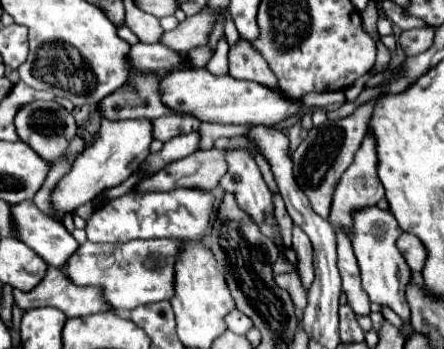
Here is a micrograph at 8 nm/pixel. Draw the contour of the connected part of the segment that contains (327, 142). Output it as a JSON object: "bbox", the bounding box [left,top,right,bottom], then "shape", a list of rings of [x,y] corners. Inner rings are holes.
{"bbox":[291,100,375,220],"shape":[[[375,100],[359,106],[349,118],[343,118],[343,120],[337,120],[337,122],[329,122],[327,120],[323,126],[313,128],[307,134],[307,138],[301,142],[301,146],[291,156],[291,160],[293,160],[293,176],[295,176],[297,184],[299,184],[299,188],[309,198],[313,210],[325,220],[329,218],[335,186],[337,186],[341,174],[353,162],[353,156],[359,150],[361,140],[365,138],[367,122],[369,122],[371,112],[373,112],[373,104],[375,104]]]}

